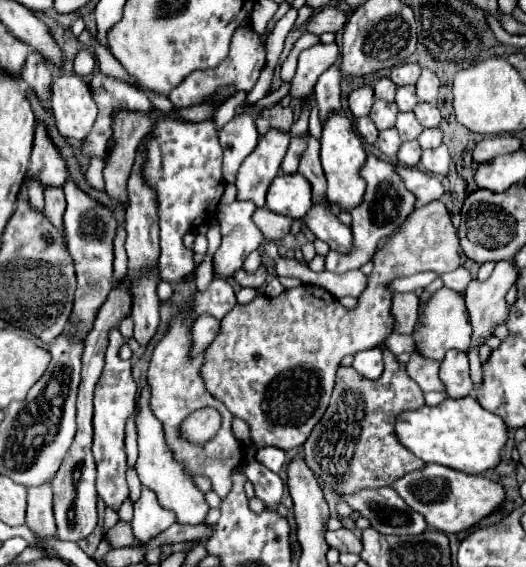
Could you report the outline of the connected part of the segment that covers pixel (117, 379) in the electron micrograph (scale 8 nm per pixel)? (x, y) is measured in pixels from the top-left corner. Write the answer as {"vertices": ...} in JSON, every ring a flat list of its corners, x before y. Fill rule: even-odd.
{"vertices":[[112,329,110,333,110,345,106,351,106,365,100,375,100,381,96,383,94,393,94,445,92,453,98,467,98,495,106,503,106,507,118,511,120,505,128,499,130,489,126,483,126,451,124,451,124,427,126,419,136,409,136,383,132,379,130,361,122,361,118,357,118,349,124,343,124,337,118,329]]}

